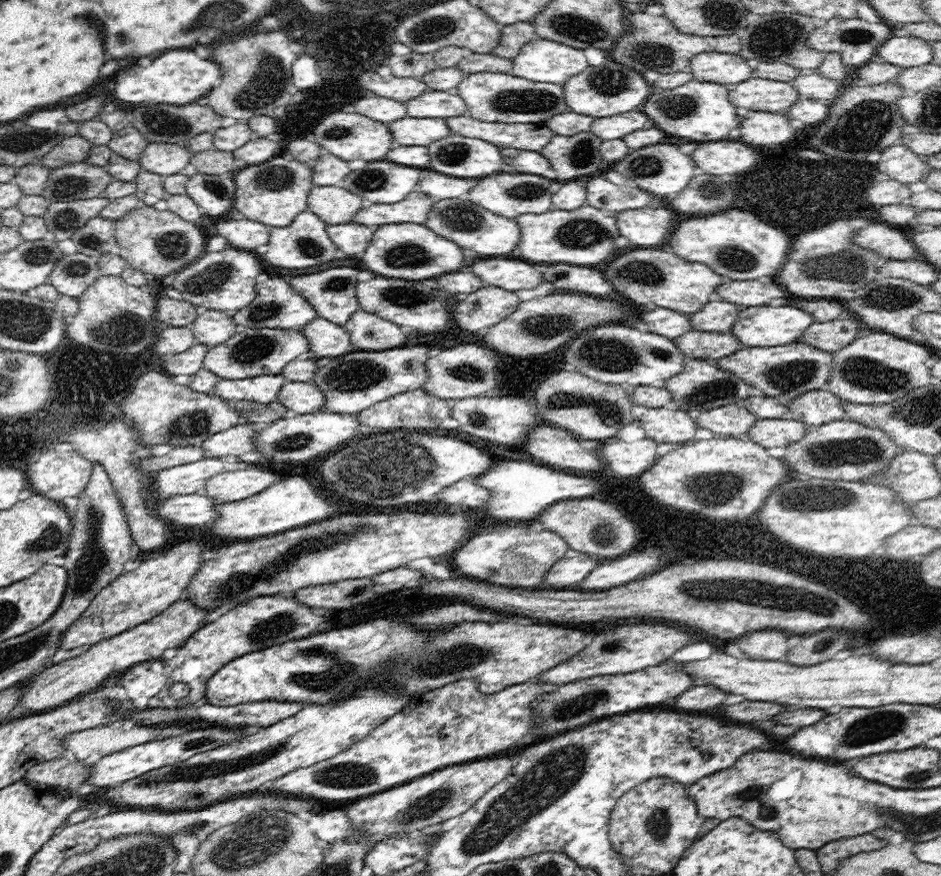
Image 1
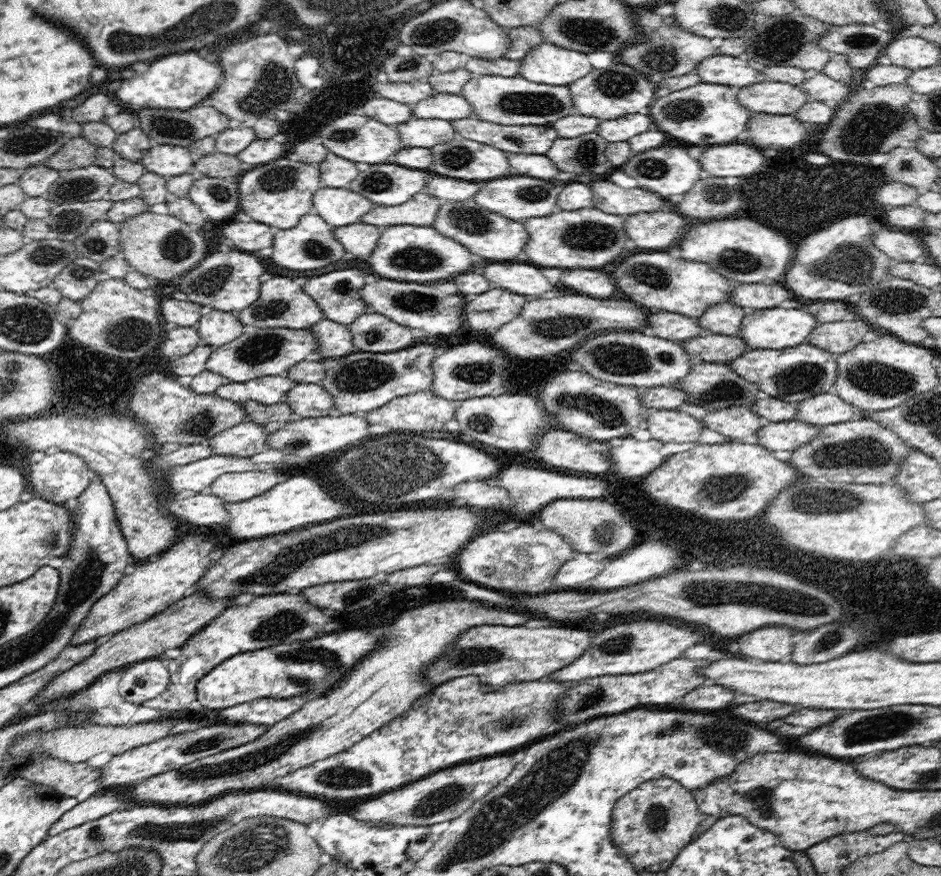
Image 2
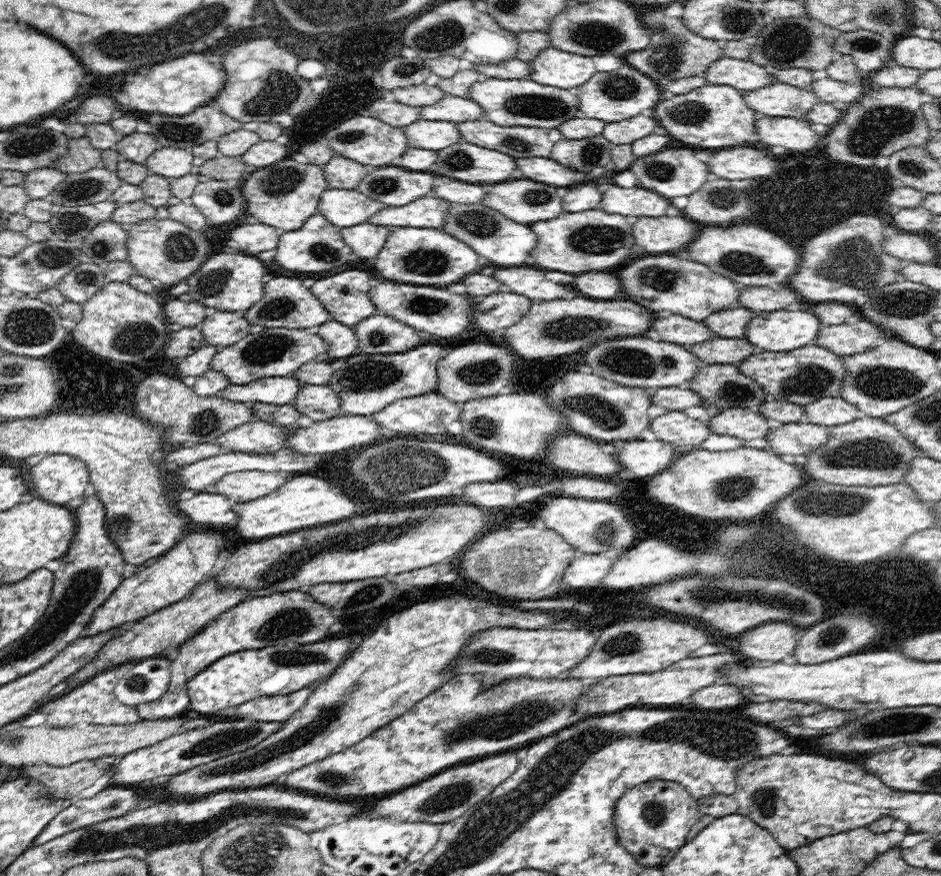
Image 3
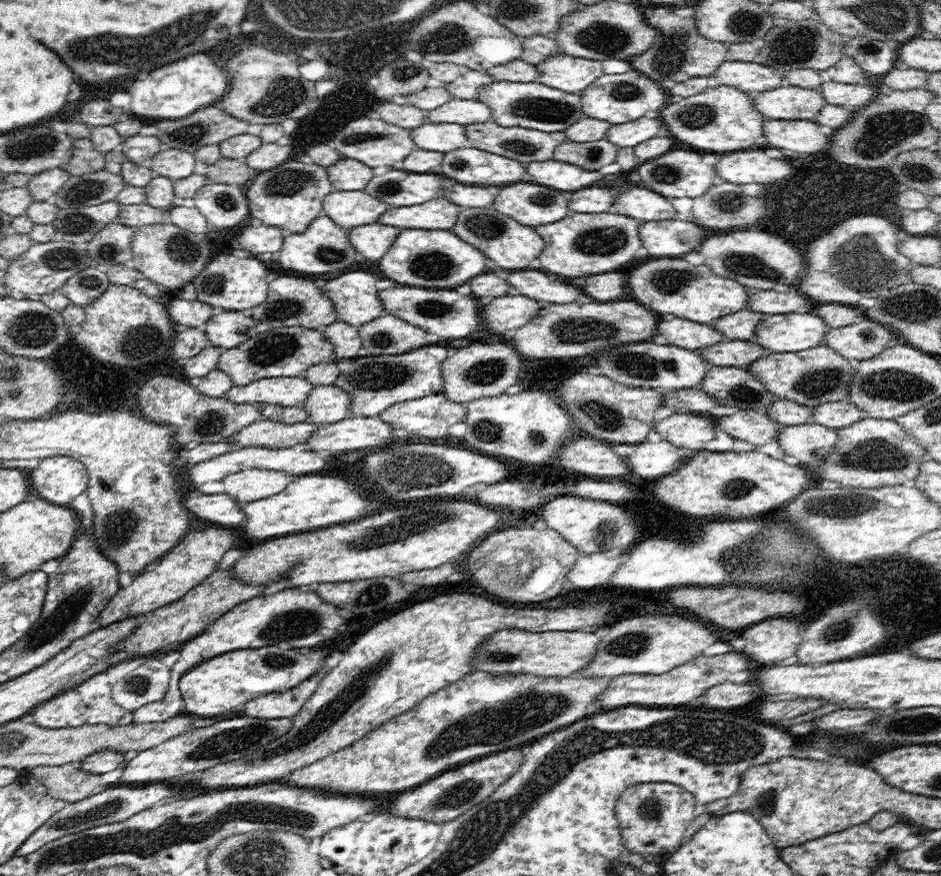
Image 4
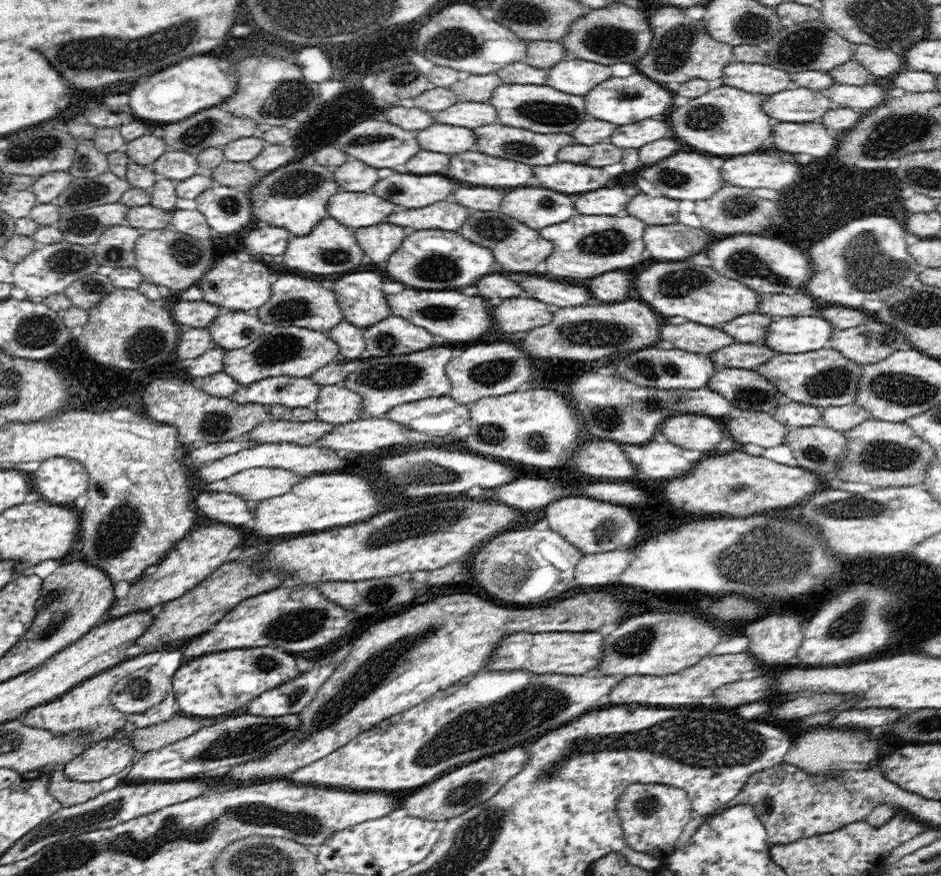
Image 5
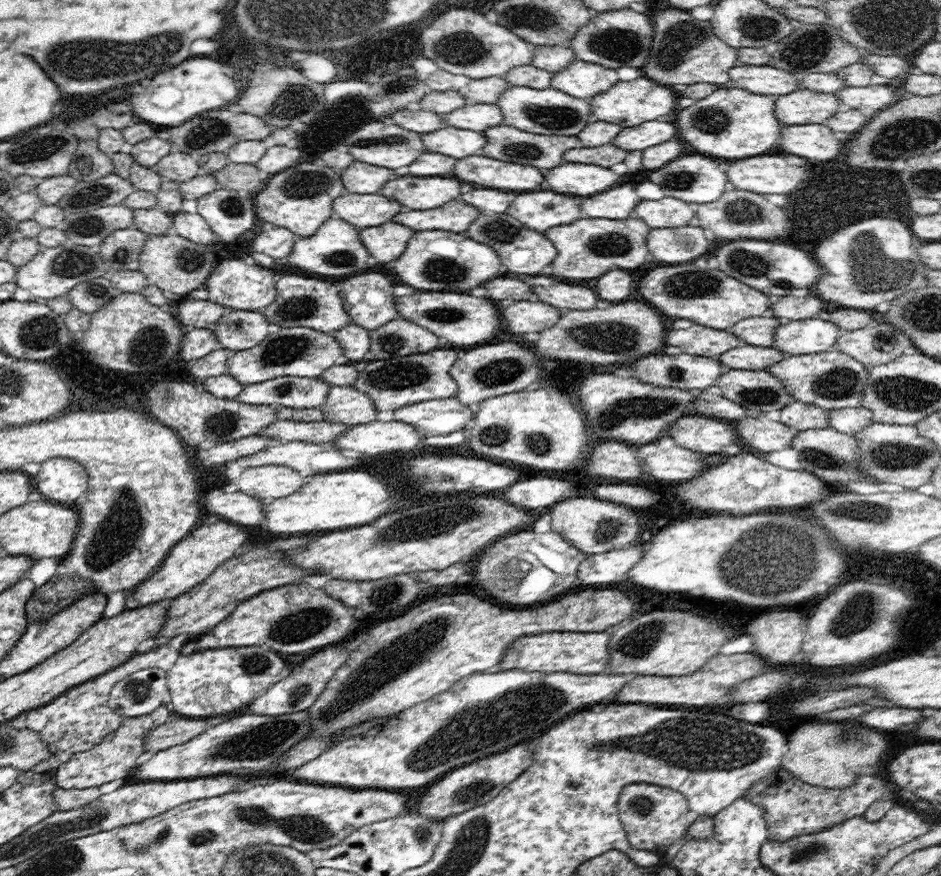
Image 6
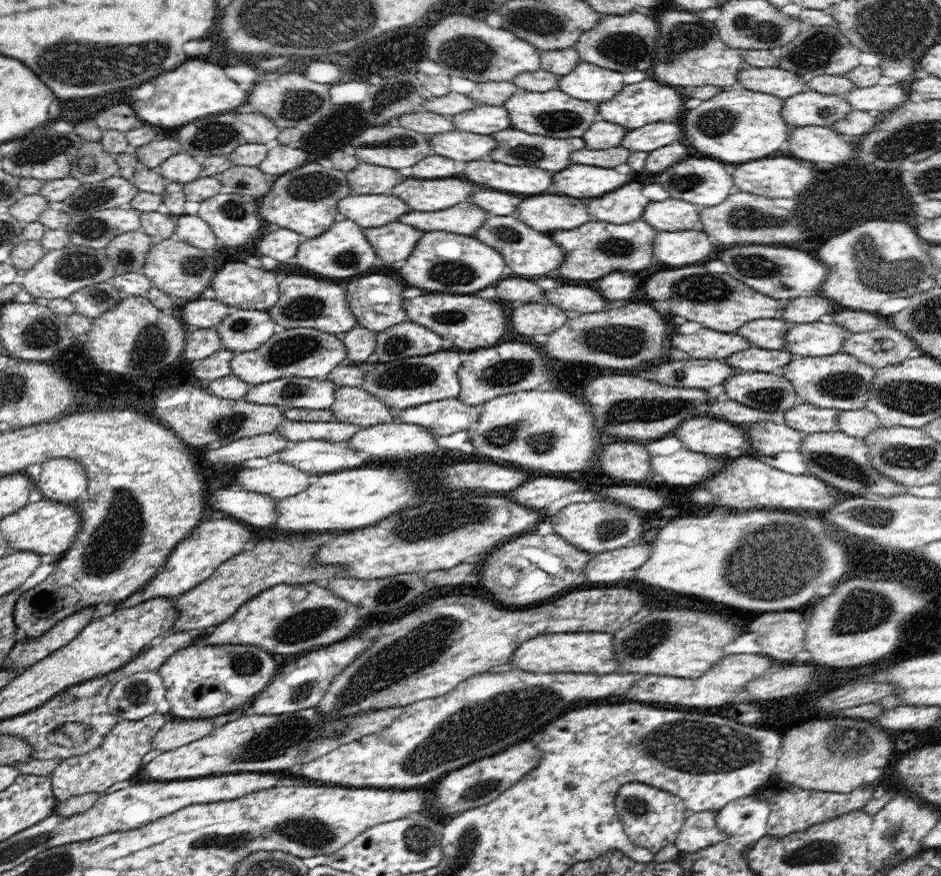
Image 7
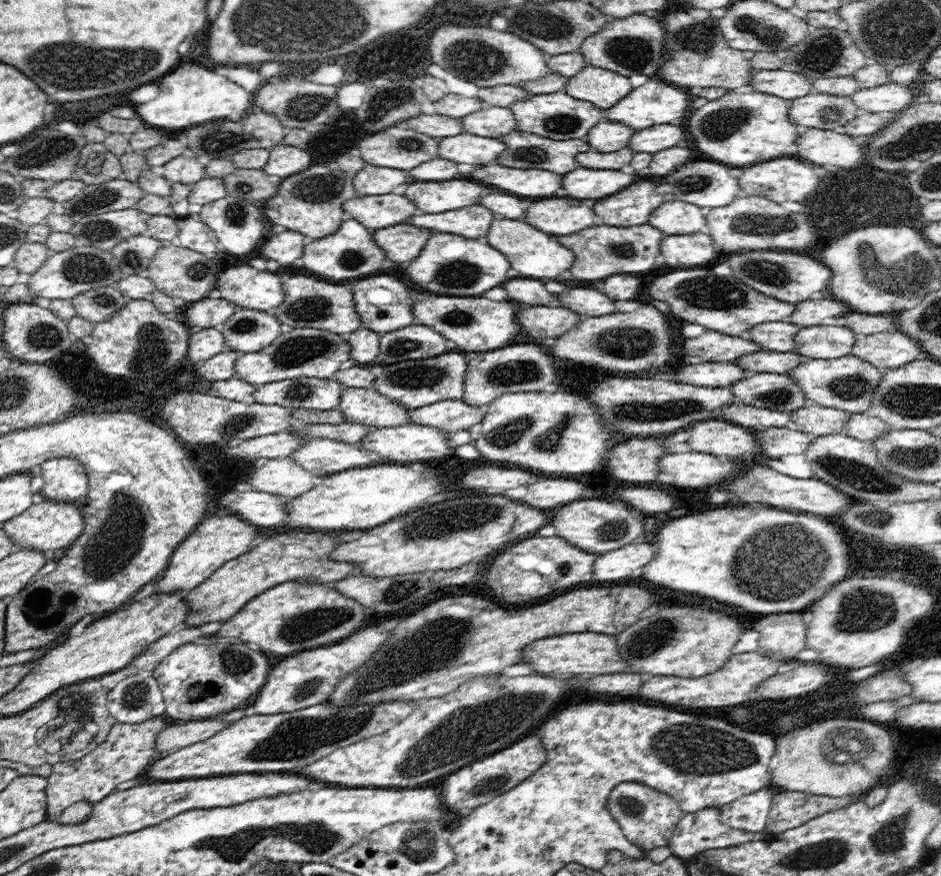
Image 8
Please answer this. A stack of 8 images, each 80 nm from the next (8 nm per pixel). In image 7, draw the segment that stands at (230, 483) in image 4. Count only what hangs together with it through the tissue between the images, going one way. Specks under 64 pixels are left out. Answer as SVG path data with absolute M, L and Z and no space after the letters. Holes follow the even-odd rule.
M273 458L262 468L242 468L236 480L247 491L266 494L279 501L304 492L310 486L308 477L309 474L299 468Z

